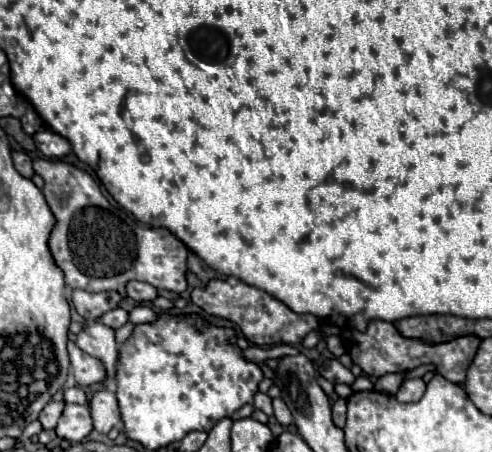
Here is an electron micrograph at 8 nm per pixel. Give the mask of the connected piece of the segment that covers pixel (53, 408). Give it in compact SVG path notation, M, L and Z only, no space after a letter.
M53 400L53 402L49 402L45 408L43 408L43 412L39 414L39 420L41 420L41 424L43 424L43 428L55 428L55 424L59 422L59 416L63 414L63 408L65 408L65 402L63 400Z

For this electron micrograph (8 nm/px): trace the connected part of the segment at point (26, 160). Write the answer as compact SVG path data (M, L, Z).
M13 150L13 154L11 154L11 158L13 158L13 164L15 164L15 168L25 176L25 178L31 178L33 176L33 168L31 168L31 158L25 154L25 152L17 152L17 150Z

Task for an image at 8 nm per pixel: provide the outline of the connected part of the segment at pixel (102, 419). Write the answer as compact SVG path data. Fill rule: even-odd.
M99 390L89 402L89 410L93 416L93 426L101 434L107 434L113 426L121 422L117 398L111 390Z

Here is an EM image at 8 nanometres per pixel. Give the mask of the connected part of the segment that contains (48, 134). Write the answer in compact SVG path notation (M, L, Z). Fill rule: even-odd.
M53 130L35 132L33 140L35 140L35 146L39 148L39 152L47 158L63 158L71 150L71 144Z

